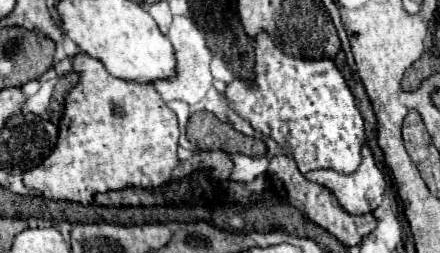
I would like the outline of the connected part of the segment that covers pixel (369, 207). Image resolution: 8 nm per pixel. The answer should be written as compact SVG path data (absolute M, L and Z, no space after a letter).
M362 146L362 162L354 174L340 174L334 170L312 170L306 174L308 180L326 186L350 214L368 214L382 202L386 180L376 168L372 152Z

